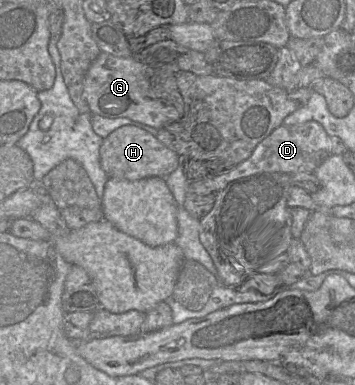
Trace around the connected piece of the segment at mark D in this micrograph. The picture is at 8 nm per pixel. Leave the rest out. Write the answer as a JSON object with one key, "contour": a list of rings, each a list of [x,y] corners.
{"contour":[[[308,121],[292,126],[281,125],[257,144],[251,156],[246,161],[235,165],[235,168],[231,173],[224,176],[215,176],[209,180],[187,182],[186,195],[187,193],[205,193],[211,195],[230,187],[234,183],[246,177],[256,174],[294,174],[298,172],[313,173],[316,168],[330,155],[333,155],[331,153],[331,137],[318,122]]]}

